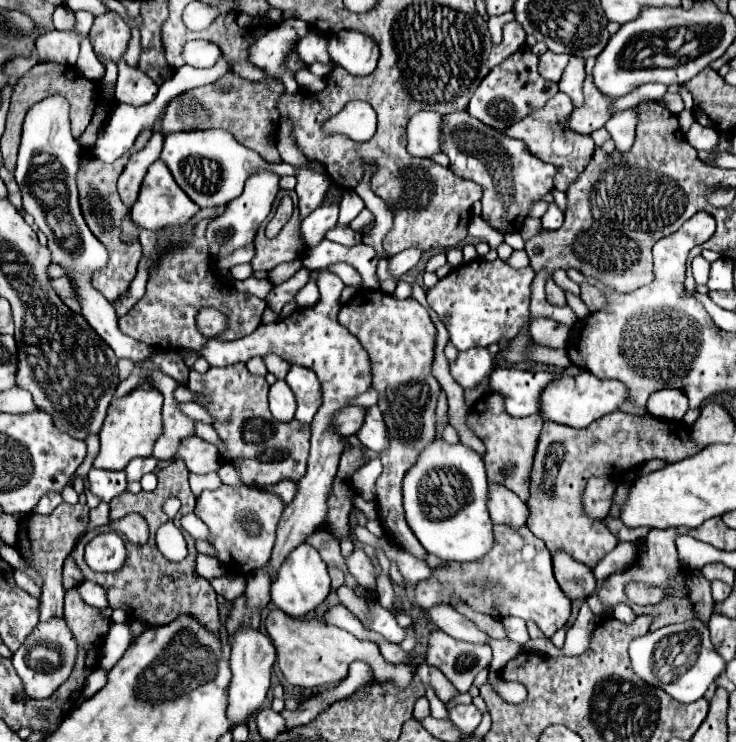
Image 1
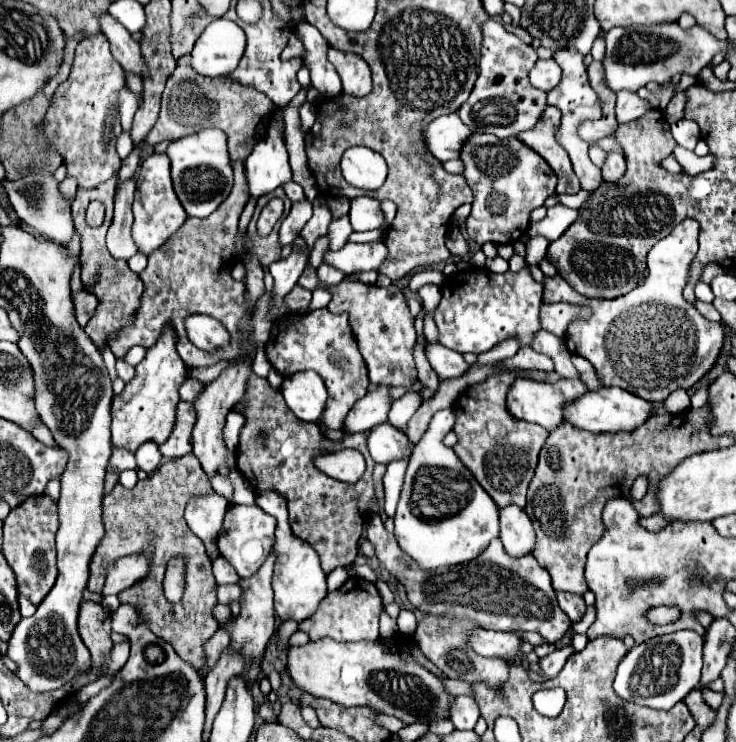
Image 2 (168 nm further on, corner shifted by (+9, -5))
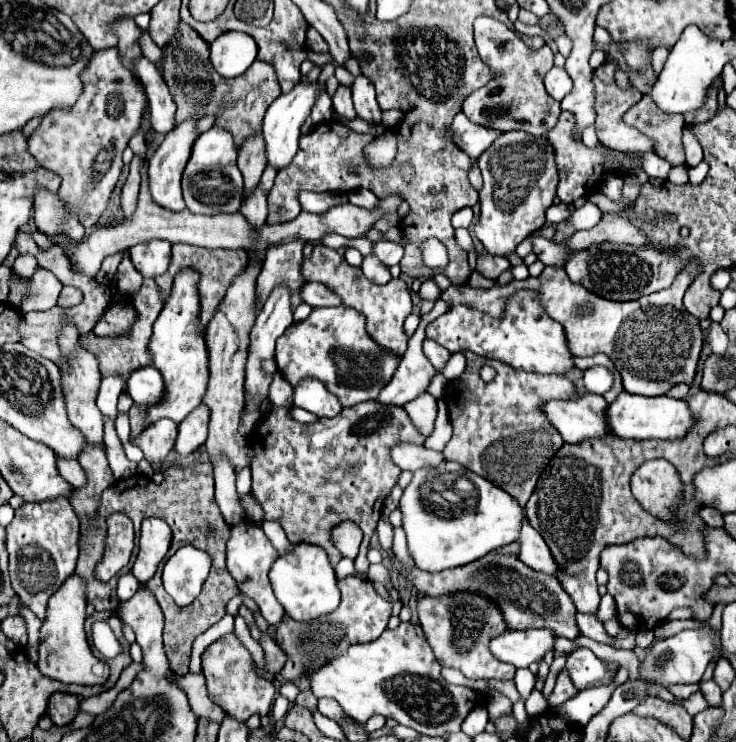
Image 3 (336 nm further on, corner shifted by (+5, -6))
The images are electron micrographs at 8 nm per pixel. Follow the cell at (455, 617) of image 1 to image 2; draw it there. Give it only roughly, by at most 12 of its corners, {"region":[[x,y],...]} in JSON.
{"region":[[475,629],[467,645],[483,657],[519,653],[515,633]]}

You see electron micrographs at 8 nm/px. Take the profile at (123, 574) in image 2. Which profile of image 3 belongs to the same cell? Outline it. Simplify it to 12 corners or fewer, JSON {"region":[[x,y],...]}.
{"region":[[143,520],[133,576],[145,584],[171,544],[171,528]]}

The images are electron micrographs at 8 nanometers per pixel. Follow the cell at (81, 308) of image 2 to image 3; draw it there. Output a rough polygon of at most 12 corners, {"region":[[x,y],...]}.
{"region":[[111,302],[93,334],[121,336],[137,314],[131,304]]}

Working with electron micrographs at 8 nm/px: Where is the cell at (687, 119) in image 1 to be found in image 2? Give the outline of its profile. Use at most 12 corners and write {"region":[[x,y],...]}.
{"region":[[675,147],[675,157],[687,175],[699,175],[715,165],[715,155],[697,157]]}

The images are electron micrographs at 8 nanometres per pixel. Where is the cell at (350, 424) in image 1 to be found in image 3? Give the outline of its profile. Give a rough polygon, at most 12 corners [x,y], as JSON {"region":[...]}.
{"region":[[438,300],[409,340],[377,402],[403,406],[427,392],[435,368],[423,354],[426,326],[448,310]]}

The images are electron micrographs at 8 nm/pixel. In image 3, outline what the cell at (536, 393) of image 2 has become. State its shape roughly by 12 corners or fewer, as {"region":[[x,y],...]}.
{"region":[[587,392],[543,410],[569,444],[607,438],[607,402]]}

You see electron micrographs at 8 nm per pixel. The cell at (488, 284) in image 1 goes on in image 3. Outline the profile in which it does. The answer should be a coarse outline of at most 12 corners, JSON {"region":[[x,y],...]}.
{"region":[[539,294],[503,320],[453,306],[425,328],[449,352],[517,370],[575,370],[567,336]]}

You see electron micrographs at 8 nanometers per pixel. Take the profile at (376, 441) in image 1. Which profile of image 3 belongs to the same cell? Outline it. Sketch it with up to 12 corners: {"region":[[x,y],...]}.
{"region":[[397,444],[391,458],[401,470],[439,466],[441,452]]}

